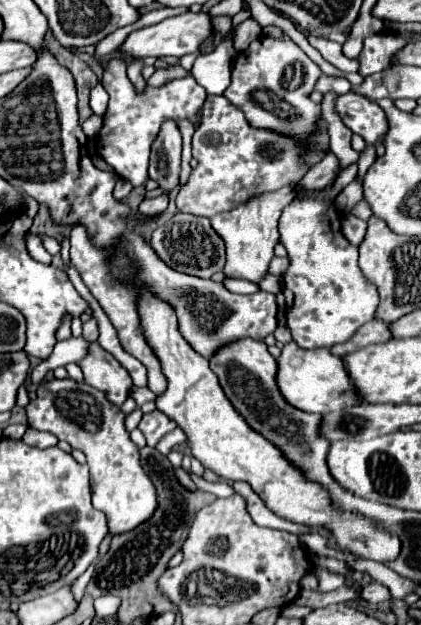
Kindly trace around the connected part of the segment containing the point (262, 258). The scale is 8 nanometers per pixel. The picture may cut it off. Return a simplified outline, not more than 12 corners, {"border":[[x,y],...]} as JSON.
{"border":[[293,187],[211,217],[227,245],[225,273],[259,283],[275,257]]}

